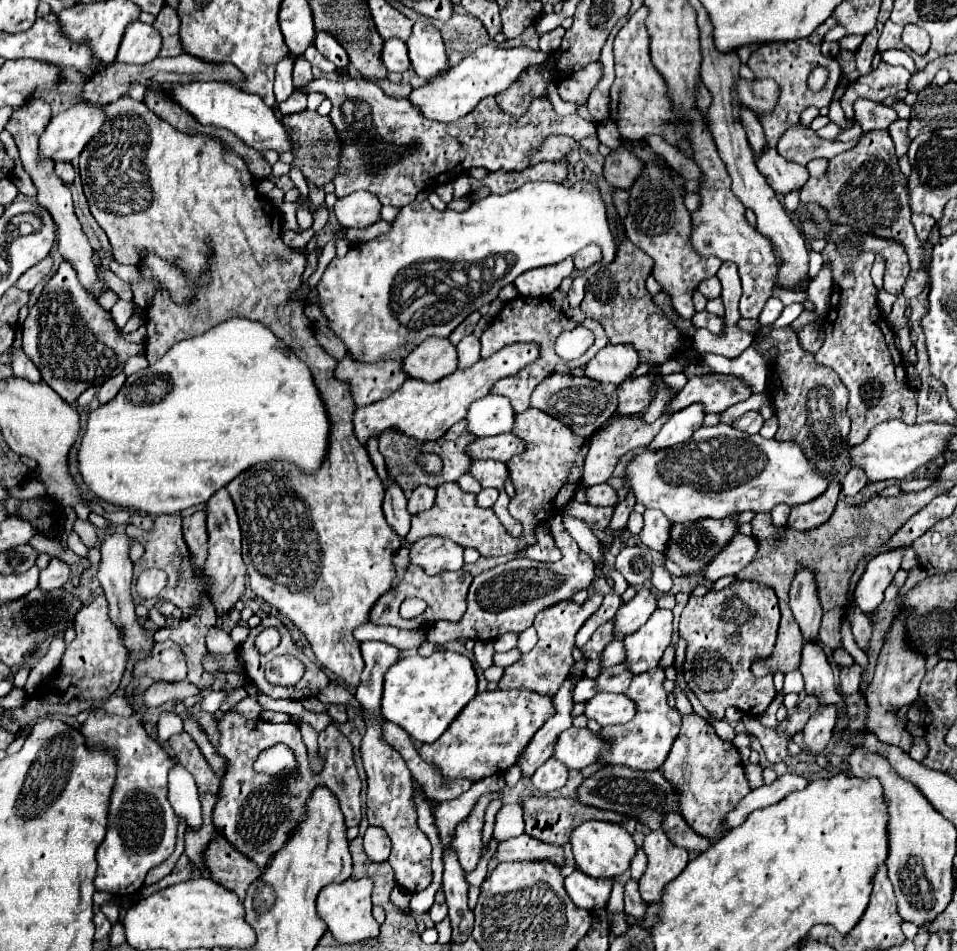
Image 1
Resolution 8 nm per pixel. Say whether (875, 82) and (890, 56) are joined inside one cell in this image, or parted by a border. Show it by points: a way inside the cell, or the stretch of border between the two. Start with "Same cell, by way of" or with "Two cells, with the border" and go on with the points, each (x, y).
Two cells, with the border (882, 61), (886, 62), (887, 64), (902, 66), (903, 68), (906, 68), (912, 75)

